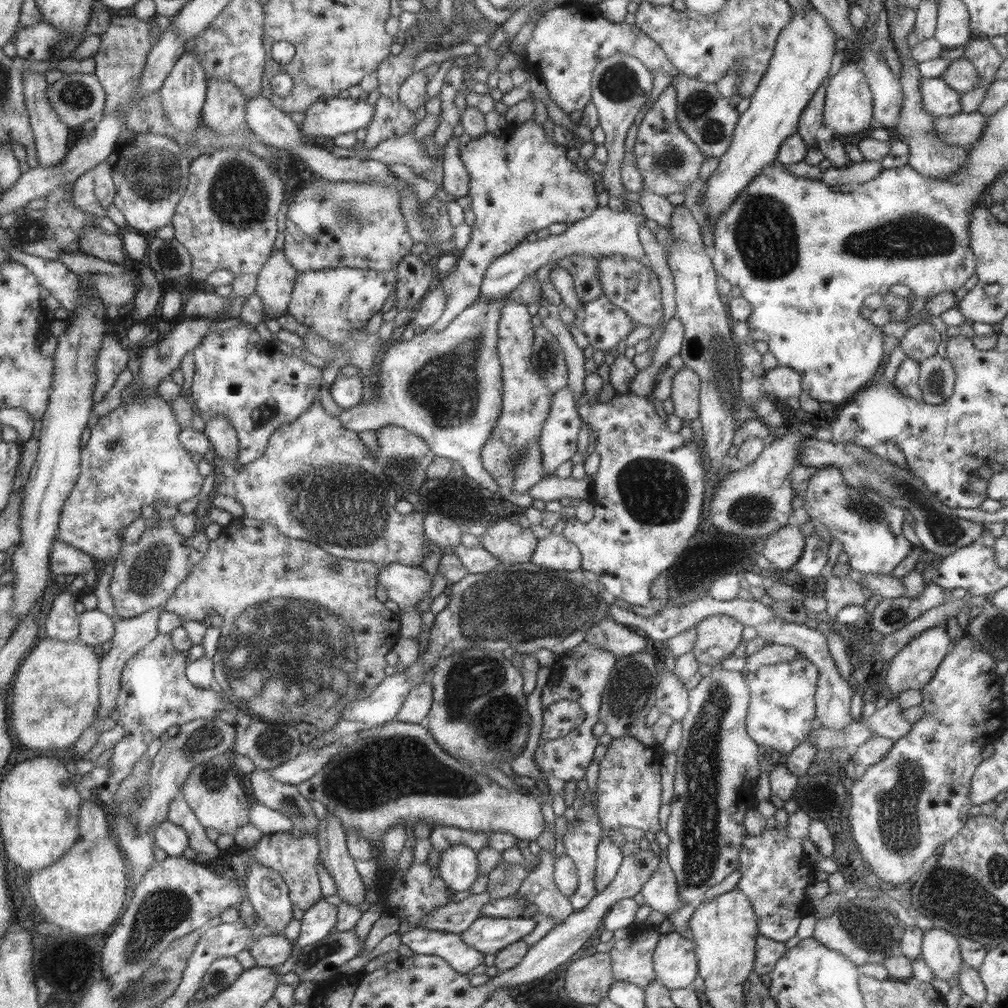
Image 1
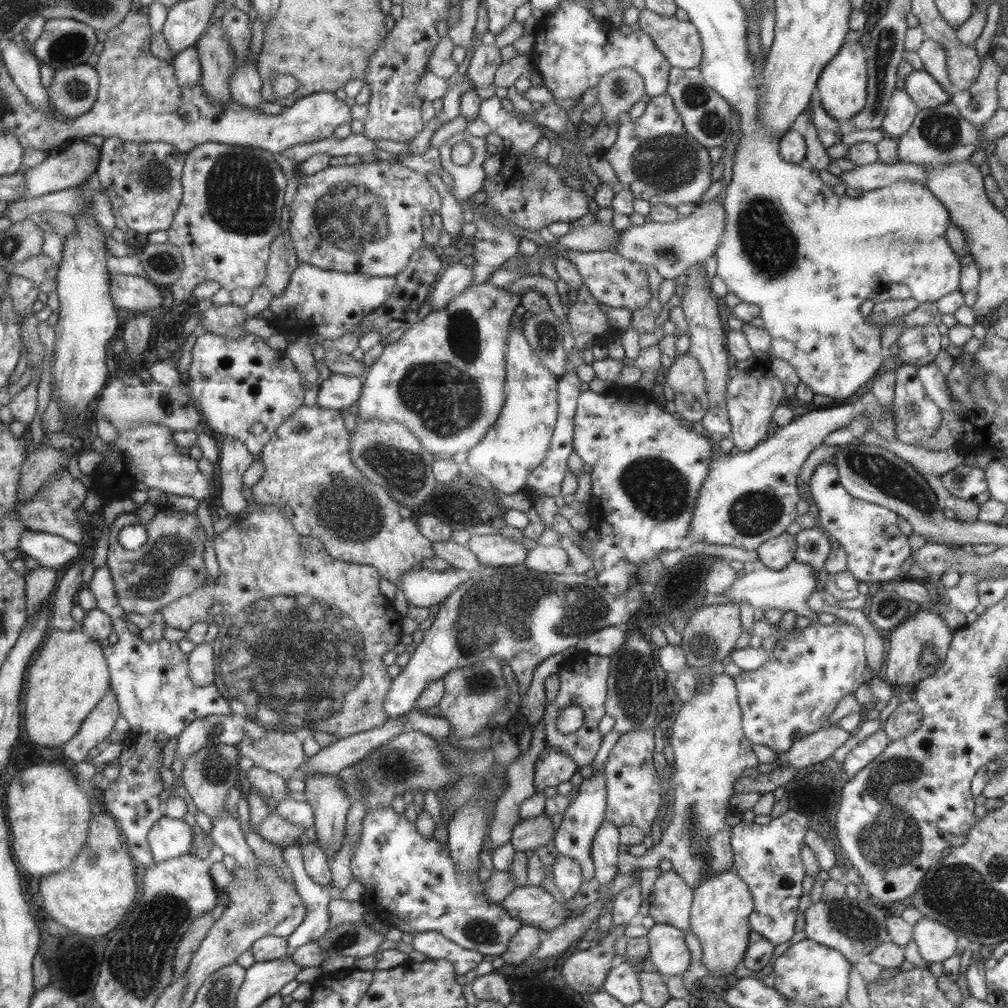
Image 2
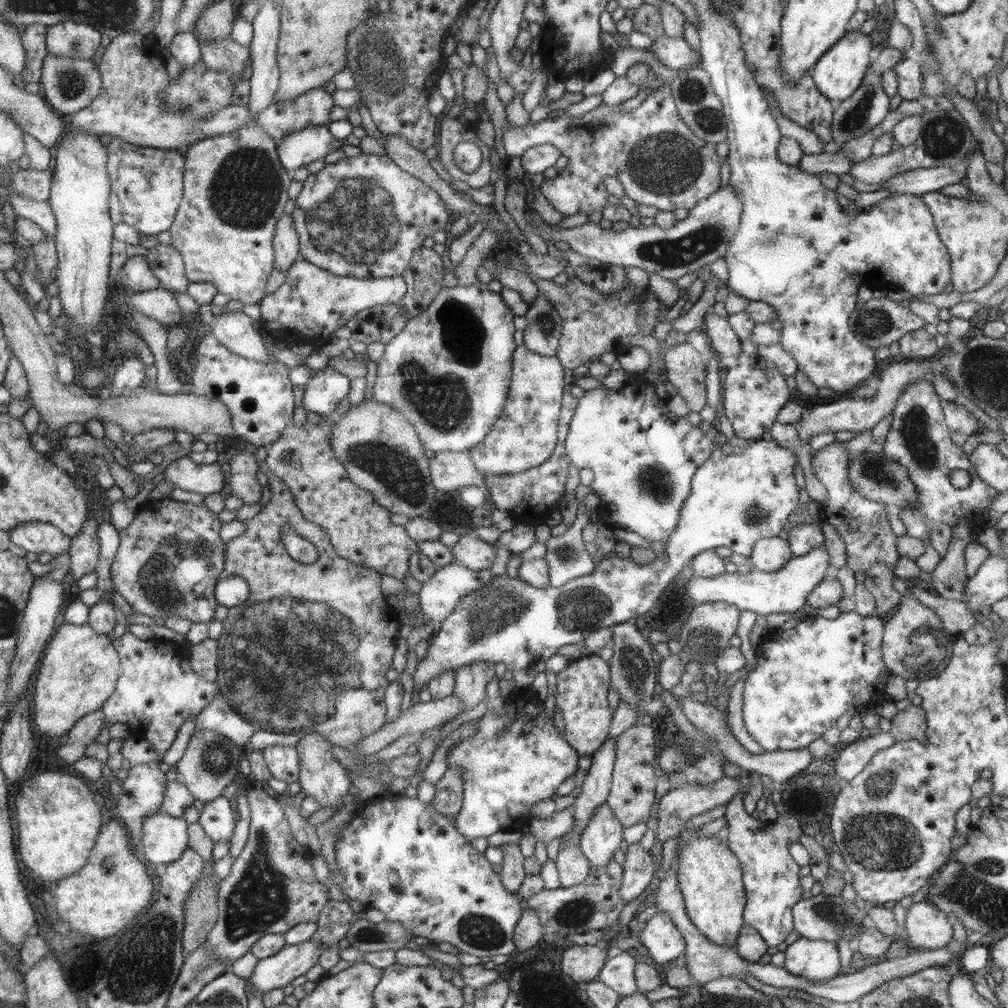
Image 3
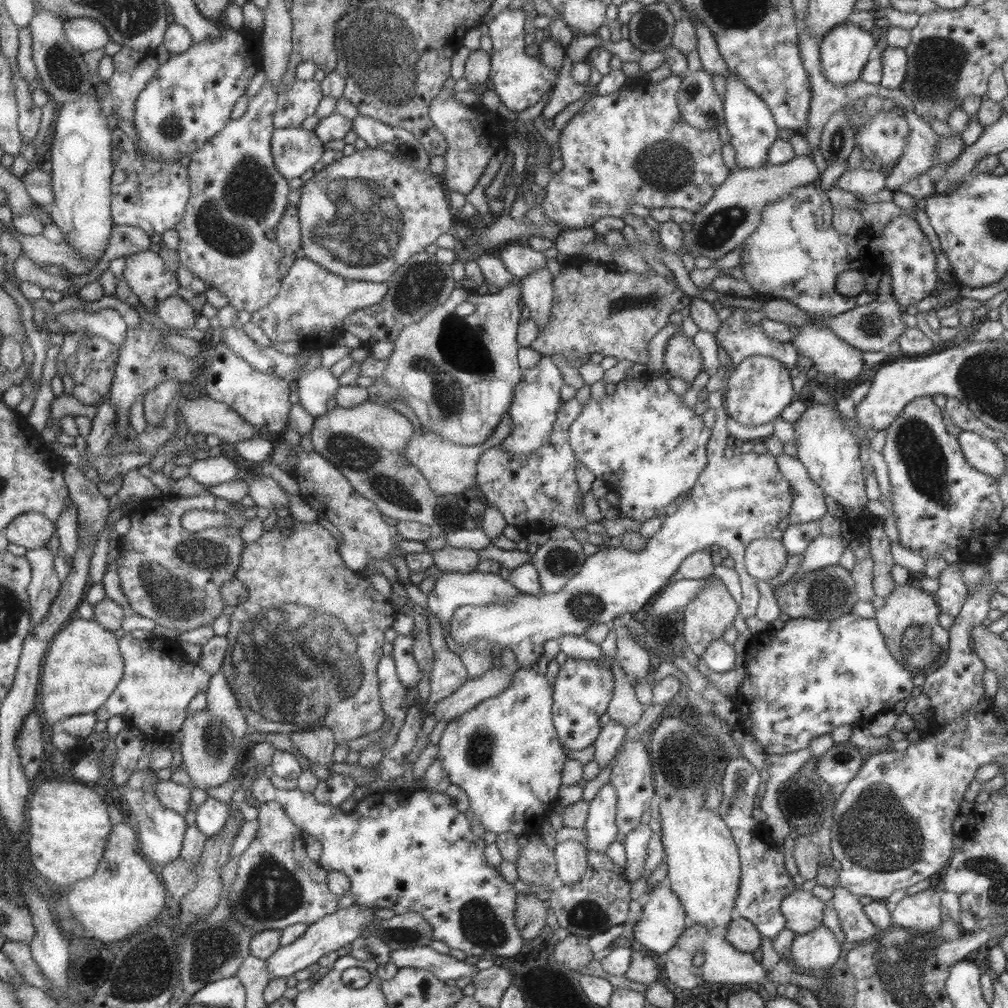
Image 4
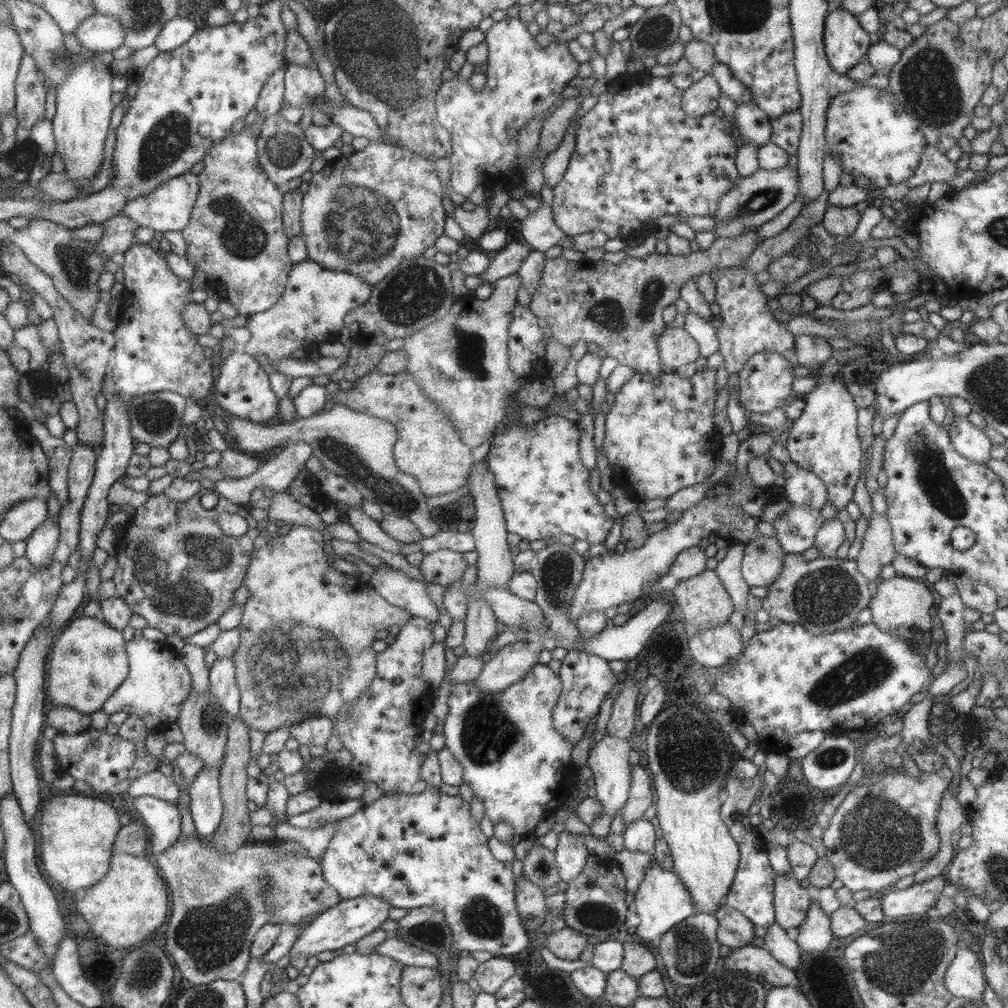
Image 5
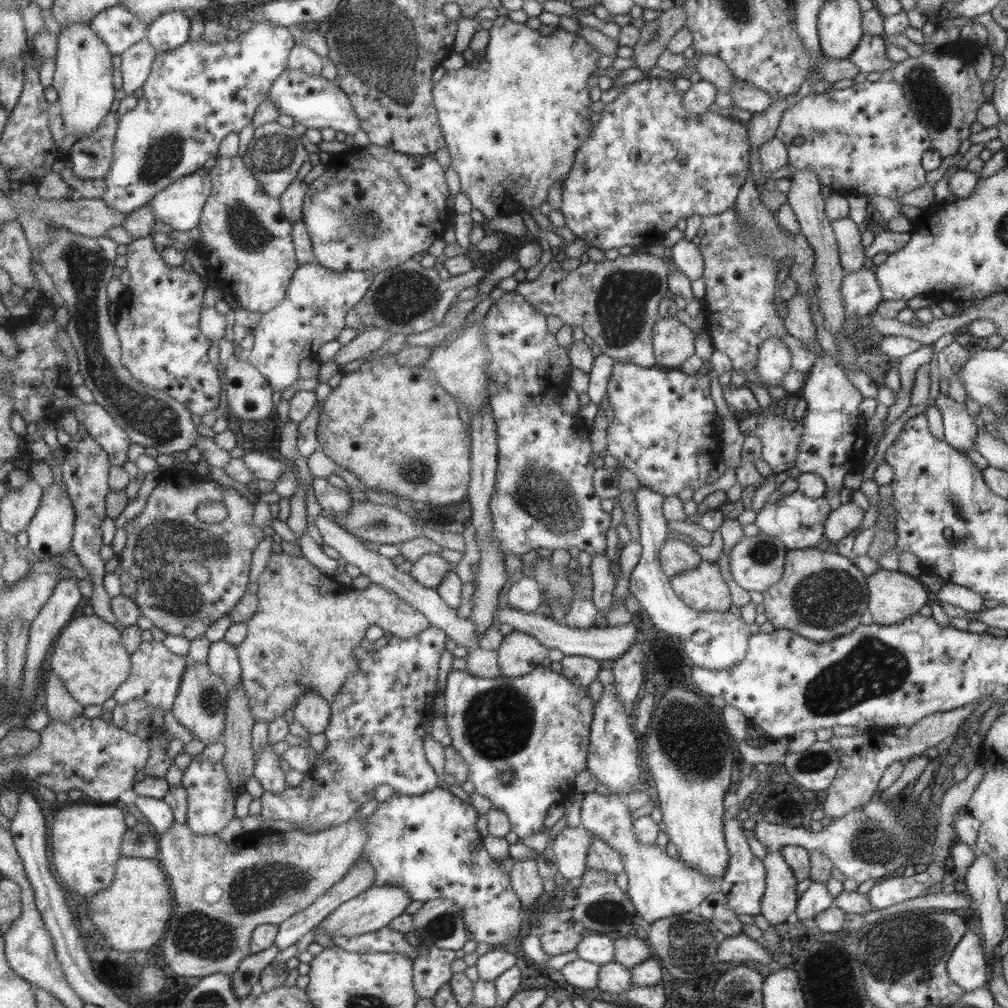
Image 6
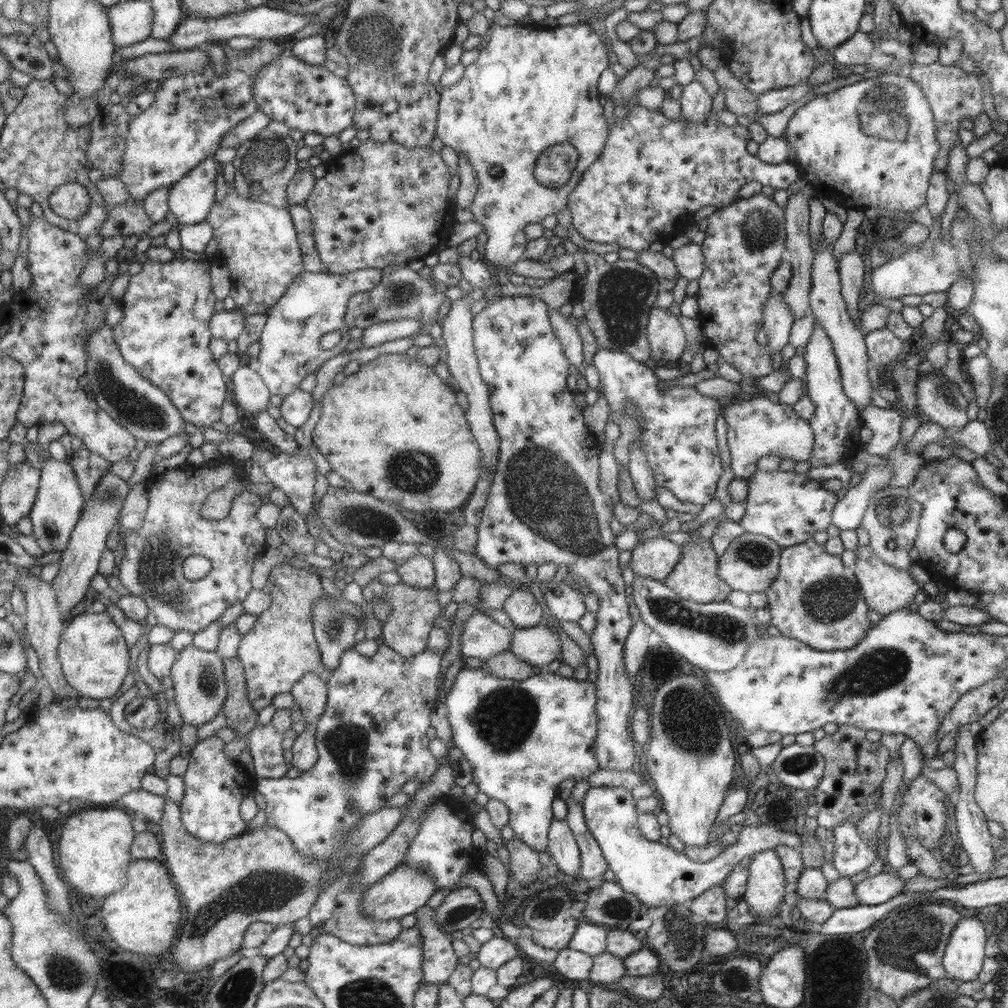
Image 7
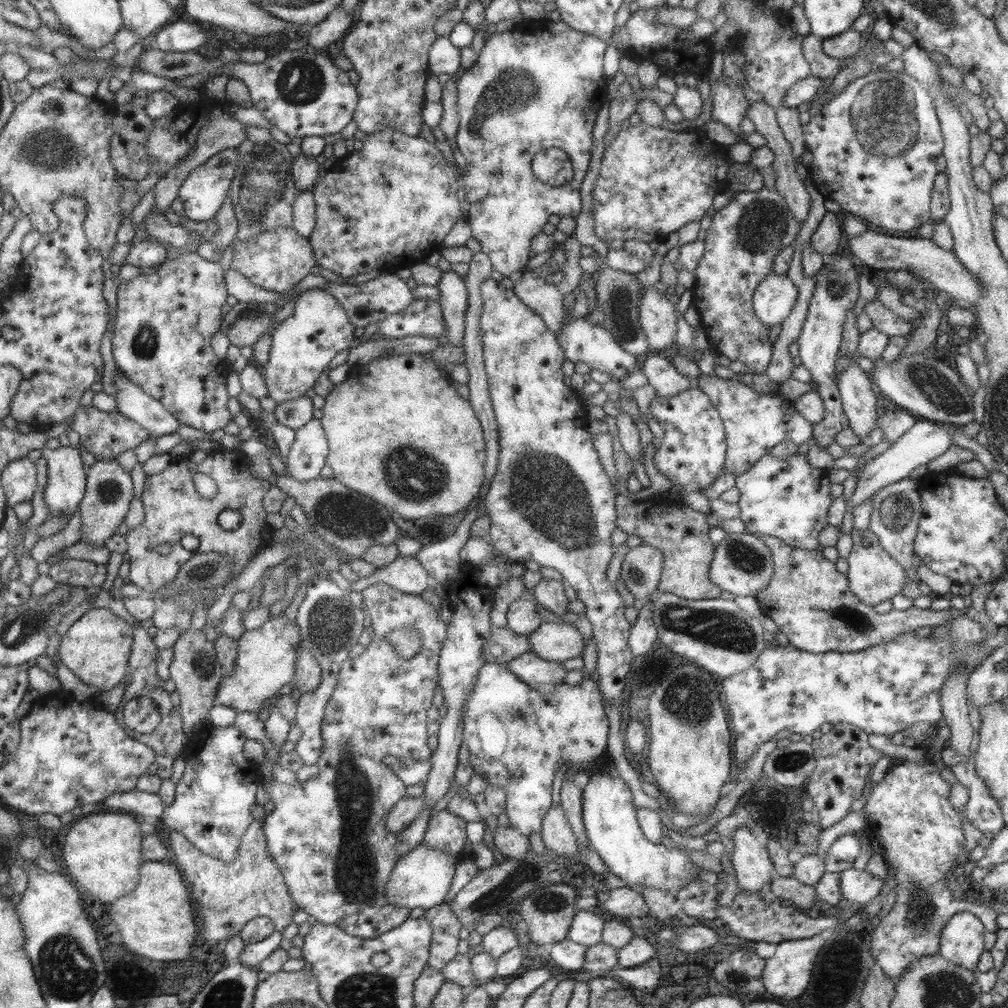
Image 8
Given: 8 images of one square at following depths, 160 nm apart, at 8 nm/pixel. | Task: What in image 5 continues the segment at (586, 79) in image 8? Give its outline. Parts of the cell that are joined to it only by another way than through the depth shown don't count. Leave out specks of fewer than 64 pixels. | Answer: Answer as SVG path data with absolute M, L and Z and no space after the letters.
M506 16L498 22L494 22L484 32L484 41L488 46L488 56L483 88L475 91L467 80L461 80L456 75L439 85L434 98L436 119L450 134L452 142L451 154L448 156L449 184L455 193L465 197L472 197L473 190L479 186L484 186L491 193L495 186L501 186L508 192L511 189L511 178L517 178L515 186L518 186L521 184L520 177L530 164L536 162L536 164L542 165L545 162L548 154L542 153L539 145L530 153L517 154L517 132L532 118L543 112L550 115L558 106L561 106L564 99L560 94L567 82L575 78L577 67L580 65L571 56L569 44L549 43L541 48L527 30L526 23L517 18Z

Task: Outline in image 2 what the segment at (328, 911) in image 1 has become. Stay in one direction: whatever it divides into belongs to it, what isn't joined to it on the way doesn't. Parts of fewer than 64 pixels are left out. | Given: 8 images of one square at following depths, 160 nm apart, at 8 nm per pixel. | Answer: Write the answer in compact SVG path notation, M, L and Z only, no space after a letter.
M291 845L282 847L282 860L285 866L291 870L291 878L295 883L295 890L299 896L303 906L307 908L305 919L301 922L295 930L286 938L287 952L286 955L291 955L298 946L307 944L307 942L315 942L318 938L323 936L323 933L329 927L329 913L327 913L327 904L333 899L339 898L340 890L335 888L330 883L319 884L311 879L304 869L304 862L302 857L302 850L299 845Z

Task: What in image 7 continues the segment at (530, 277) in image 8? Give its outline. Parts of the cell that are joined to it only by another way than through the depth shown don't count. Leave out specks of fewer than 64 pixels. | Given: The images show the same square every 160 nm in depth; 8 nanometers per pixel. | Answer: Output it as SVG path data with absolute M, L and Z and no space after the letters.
M558 309L546 310L550 325L552 326L553 334L563 347L563 354L569 361L570 365L577 368L581 365L581 339L577 334L576 328L565 319Z

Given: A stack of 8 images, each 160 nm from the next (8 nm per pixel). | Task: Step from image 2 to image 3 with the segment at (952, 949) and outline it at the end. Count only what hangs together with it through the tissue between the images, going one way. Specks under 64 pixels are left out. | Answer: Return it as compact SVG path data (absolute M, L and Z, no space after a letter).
M913 902L906 910L905 931L911 946L921 950L945 948L951 940L952 923L927 902Z

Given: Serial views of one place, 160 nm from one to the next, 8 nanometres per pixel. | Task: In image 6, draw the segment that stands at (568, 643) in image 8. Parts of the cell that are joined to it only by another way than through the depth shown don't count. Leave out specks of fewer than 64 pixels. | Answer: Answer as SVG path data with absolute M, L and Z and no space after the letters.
M512 630L501 640L497 653L501 677L518 677L541 665L548 649L530 634Z

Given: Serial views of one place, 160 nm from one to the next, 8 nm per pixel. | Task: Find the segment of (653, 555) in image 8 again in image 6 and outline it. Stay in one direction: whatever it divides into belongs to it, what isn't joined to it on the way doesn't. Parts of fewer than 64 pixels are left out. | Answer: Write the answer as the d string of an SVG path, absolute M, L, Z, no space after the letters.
M666 539L659 550L659 566L665 576L672 577L699 564L699 554L688 544Z

